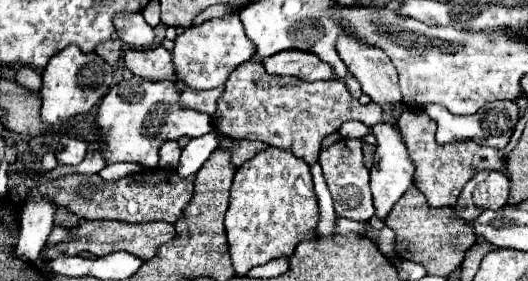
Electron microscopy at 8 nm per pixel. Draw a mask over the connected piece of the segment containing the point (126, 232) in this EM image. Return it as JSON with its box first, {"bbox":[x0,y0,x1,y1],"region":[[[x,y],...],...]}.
{"bbox":[44,220,176,260],"region":[[[82,220],[78,228],[72,230],[72,240],[68,242],[60,242],[56,244],[54,248],[48,248],[44,250],[44,258],[56,258],[58,254],[80,254],[82,250],[86,252],[92,252],[96,256],[106,256],[110,252],[116,252],[116,250],[124,250],[124,252],[130,252],[134,256],[138,256],[140,260],[148,260],[152,256],[156,256],[160,244],[168,242],[168,240],[176,240],[176,230],[172,224],[168,222],[144,222],[144,224],[128,224],[128,222],[108,222],[108,220],[94,220],[94,222],[88,222],[88,220]]]}

